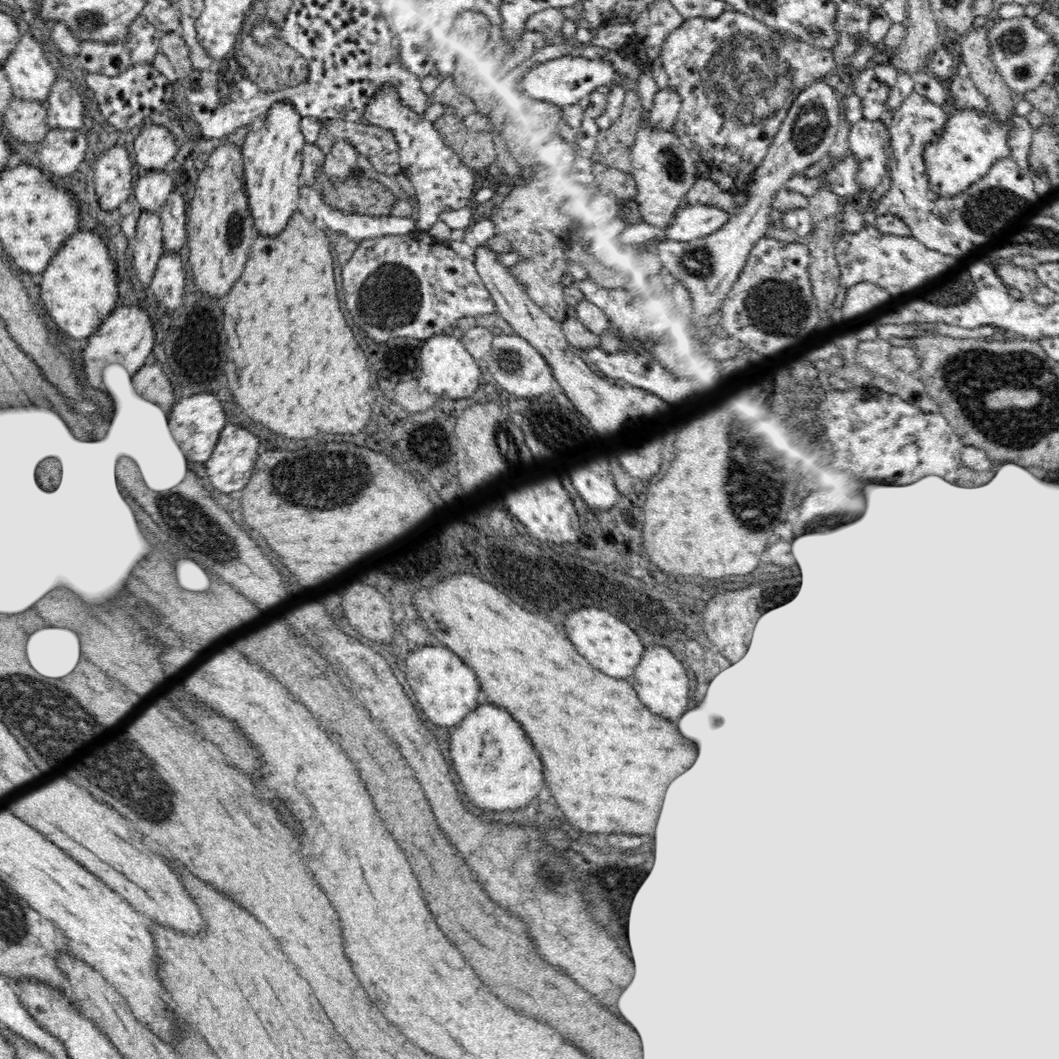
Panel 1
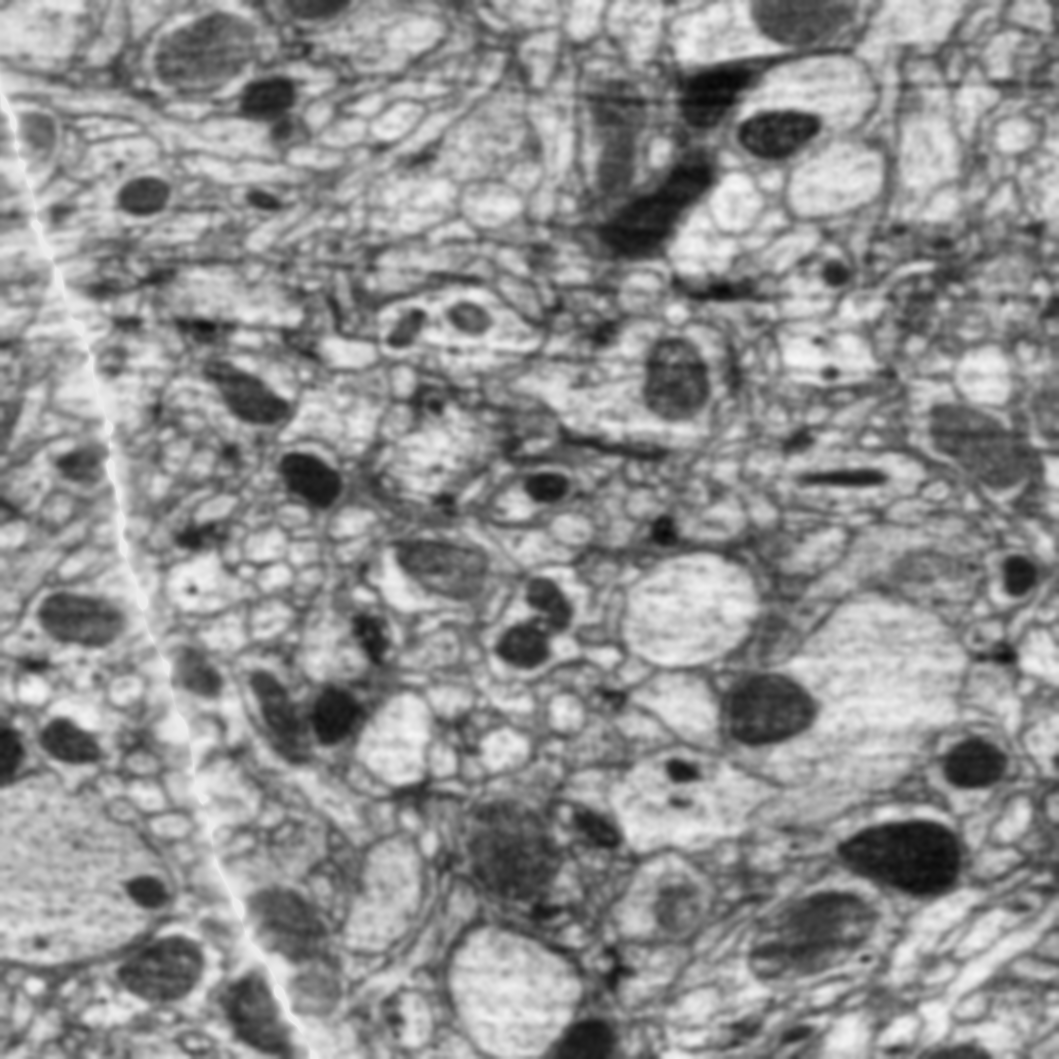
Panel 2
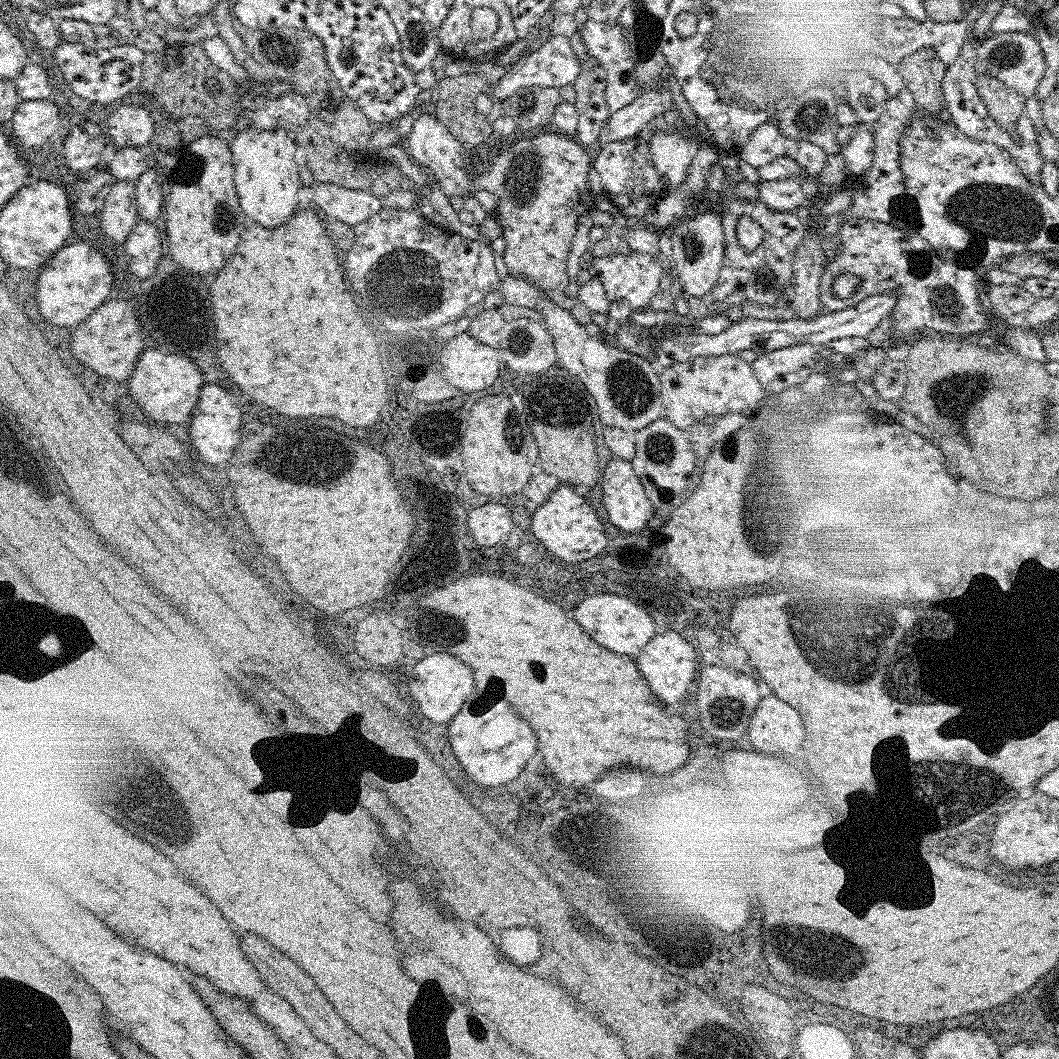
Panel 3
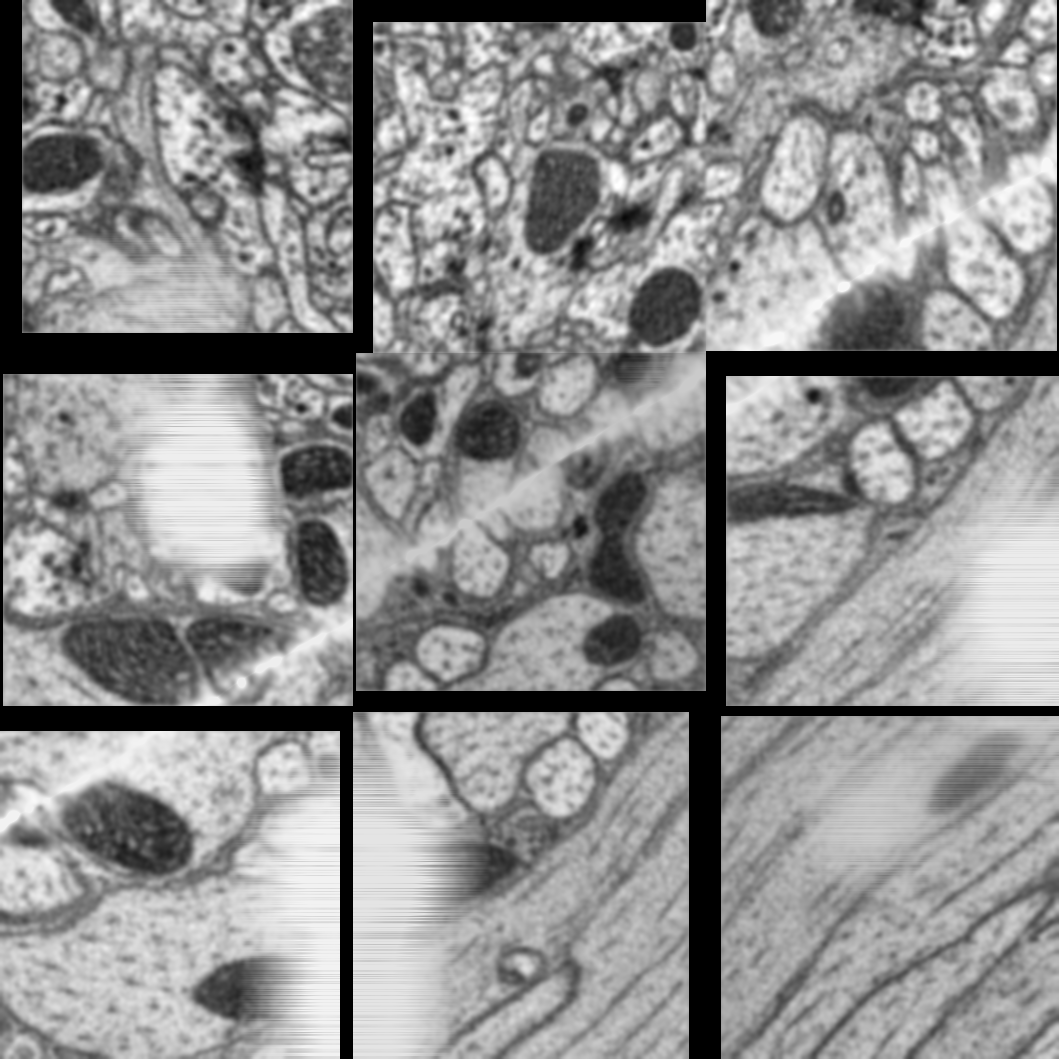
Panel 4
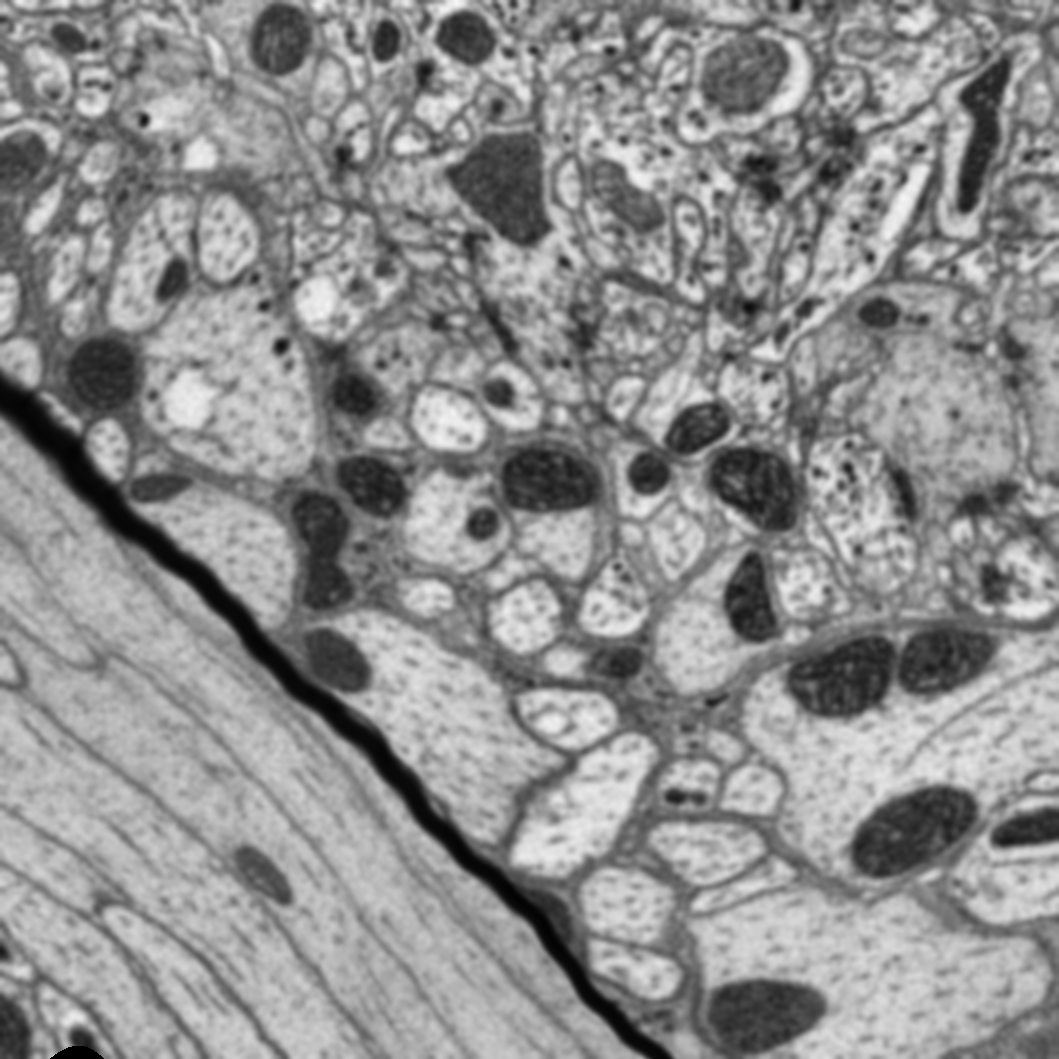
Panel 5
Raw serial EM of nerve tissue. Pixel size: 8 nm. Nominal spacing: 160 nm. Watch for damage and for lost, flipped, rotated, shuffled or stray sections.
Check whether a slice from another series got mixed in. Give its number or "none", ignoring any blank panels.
2

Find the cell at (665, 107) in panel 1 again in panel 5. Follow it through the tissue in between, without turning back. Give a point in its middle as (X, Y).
(569, 186)

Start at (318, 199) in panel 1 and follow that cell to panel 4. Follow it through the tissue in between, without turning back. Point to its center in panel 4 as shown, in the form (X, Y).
(722, 180)

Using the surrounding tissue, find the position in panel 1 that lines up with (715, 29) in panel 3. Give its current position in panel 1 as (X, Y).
(718, 48)

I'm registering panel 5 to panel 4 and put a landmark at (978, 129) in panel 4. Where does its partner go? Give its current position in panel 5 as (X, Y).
(44, 179)

